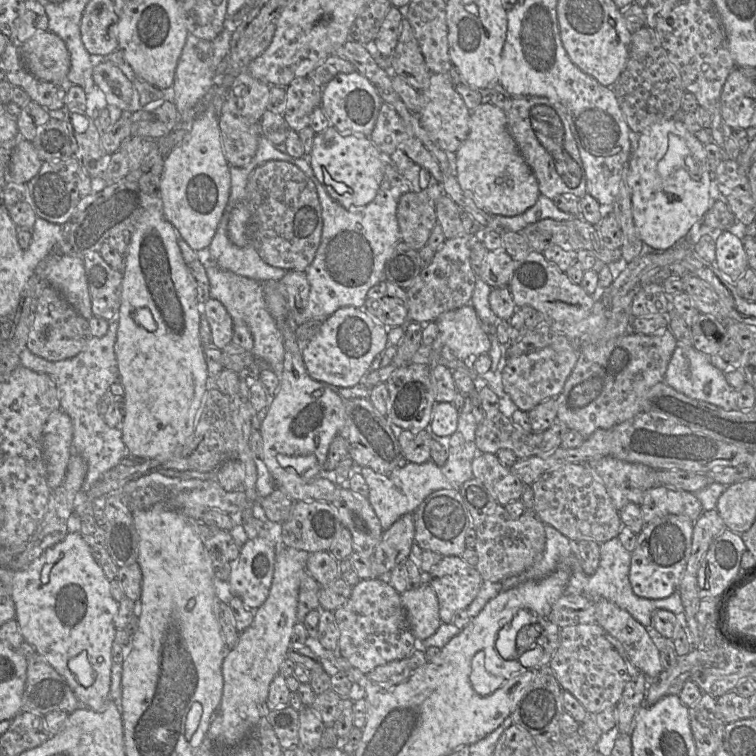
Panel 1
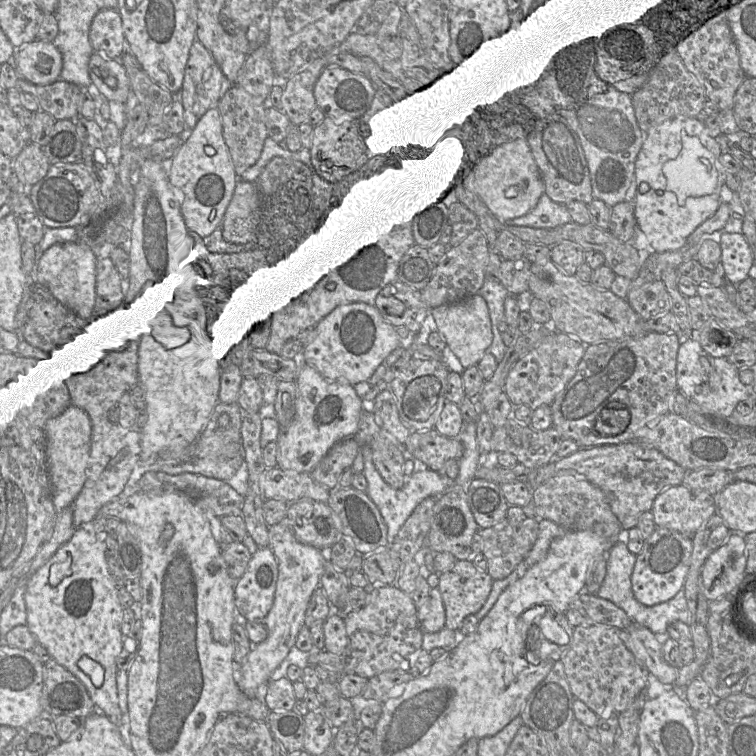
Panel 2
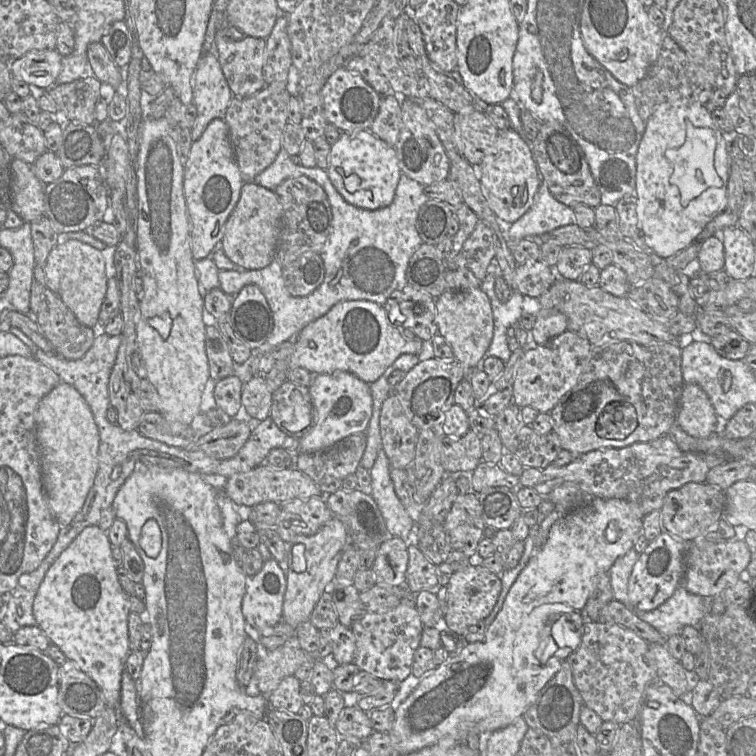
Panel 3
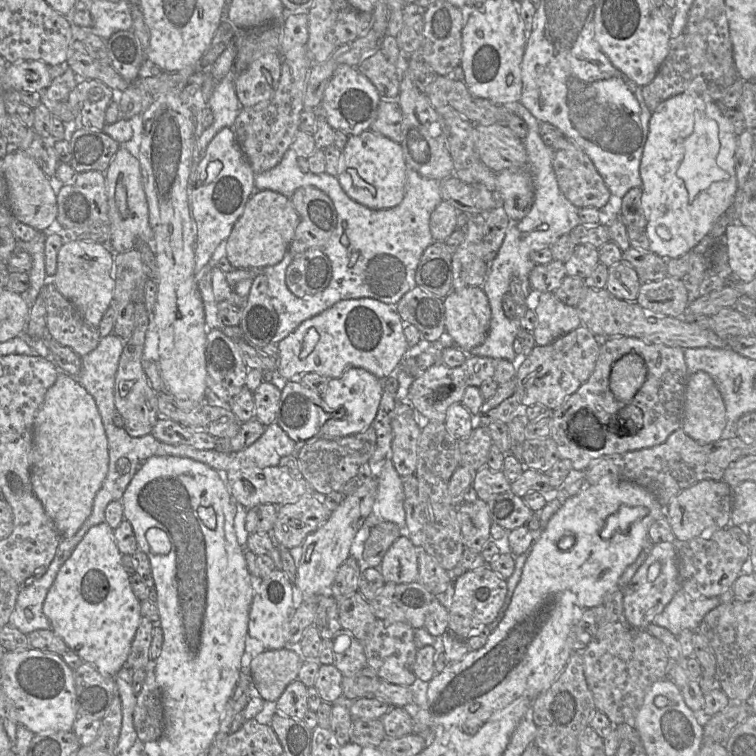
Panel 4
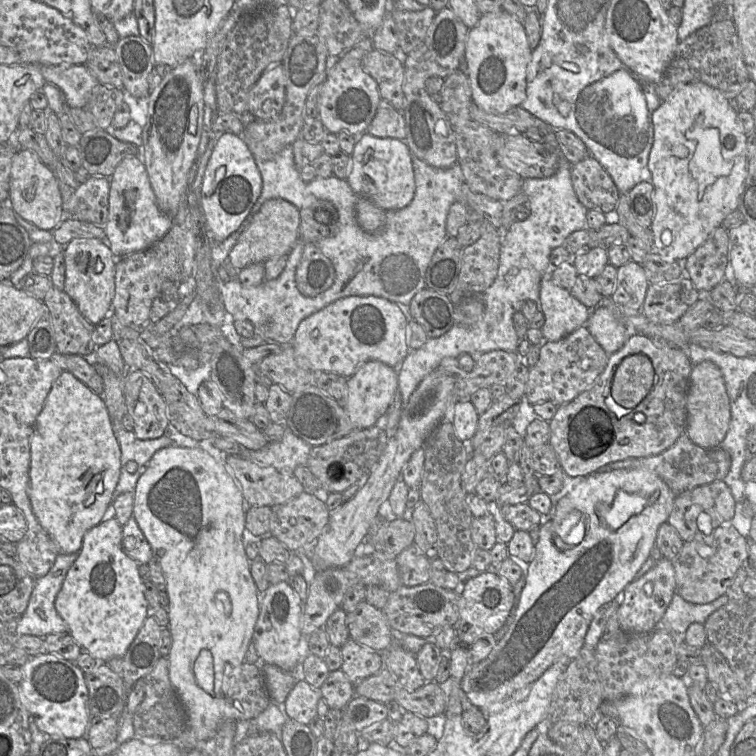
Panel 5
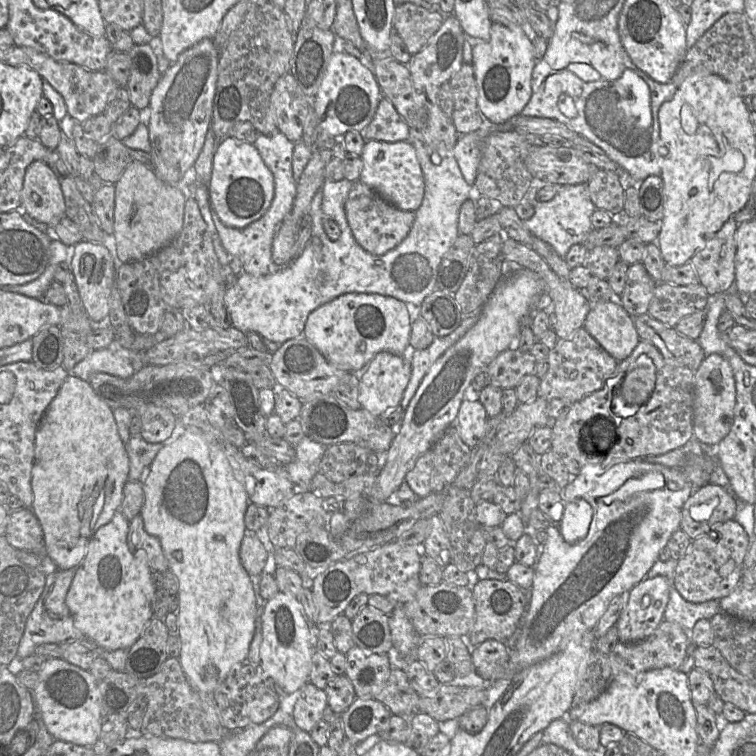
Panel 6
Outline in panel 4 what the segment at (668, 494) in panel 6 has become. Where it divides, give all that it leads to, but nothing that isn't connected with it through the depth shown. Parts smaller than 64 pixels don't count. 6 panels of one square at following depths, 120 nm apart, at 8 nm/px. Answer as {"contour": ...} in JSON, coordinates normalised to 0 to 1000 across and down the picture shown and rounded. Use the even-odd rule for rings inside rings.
{"contour":[[[792,636],[790,640],[776,642],[762,655],[745,663],[739,675],[728,685],[724,696],[709,706],[698,737],[690,753],[689,765],[680,780],[675,800],[672,802],[665,819],[652,833],[642,851],[632,860],[620,862],[607,874],[594,876],[591,882],[582,890],[575,890],[571,898],[565,902],[563,927],[553,934],[550,944],[545,948],[548,955],[548,971],[573,971],[574,976],[581,975],[598,960],[632,959],[638,962],[652,946],[668,938],[689,923],[706,926],[712,919],[722,914],[734,898],[742,892],[750,880],[758,860],[754,856],[754,833],[770,816],[771,811],[794,800],[799,790],[806,783],[811,783],[817,776],[817,769],[827,753],[836,746],[851,726],[851,717],[857,710],[860,694],[870,685],[880,681],[880,672],[872,665],[868,657],[852,644],[833,636]],[[749,706],[761,709],[761,720],[750,729],[741,728],[738,716]]]}

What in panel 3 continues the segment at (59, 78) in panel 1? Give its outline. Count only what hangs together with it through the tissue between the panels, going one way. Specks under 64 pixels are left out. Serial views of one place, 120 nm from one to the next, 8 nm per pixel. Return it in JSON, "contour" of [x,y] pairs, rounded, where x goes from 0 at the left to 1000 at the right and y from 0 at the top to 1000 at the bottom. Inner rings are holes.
{"contour":[[[75,65],[40,66],[30,74],[16,78],[13,93],[19,102],[36,111],[65,118],[74,111],[82,91],[82,77]]]}

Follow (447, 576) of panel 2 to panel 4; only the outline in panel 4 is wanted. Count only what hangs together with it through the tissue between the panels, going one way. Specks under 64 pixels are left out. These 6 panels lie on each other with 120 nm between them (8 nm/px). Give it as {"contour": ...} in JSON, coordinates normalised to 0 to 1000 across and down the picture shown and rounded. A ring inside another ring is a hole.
{"contour":[[[644,747],[619,754],[599,770],[601,786],[594,804],[593,835],[618,847],[626,837],[642,831],[657,816],[671,786],[669,767]]]}

